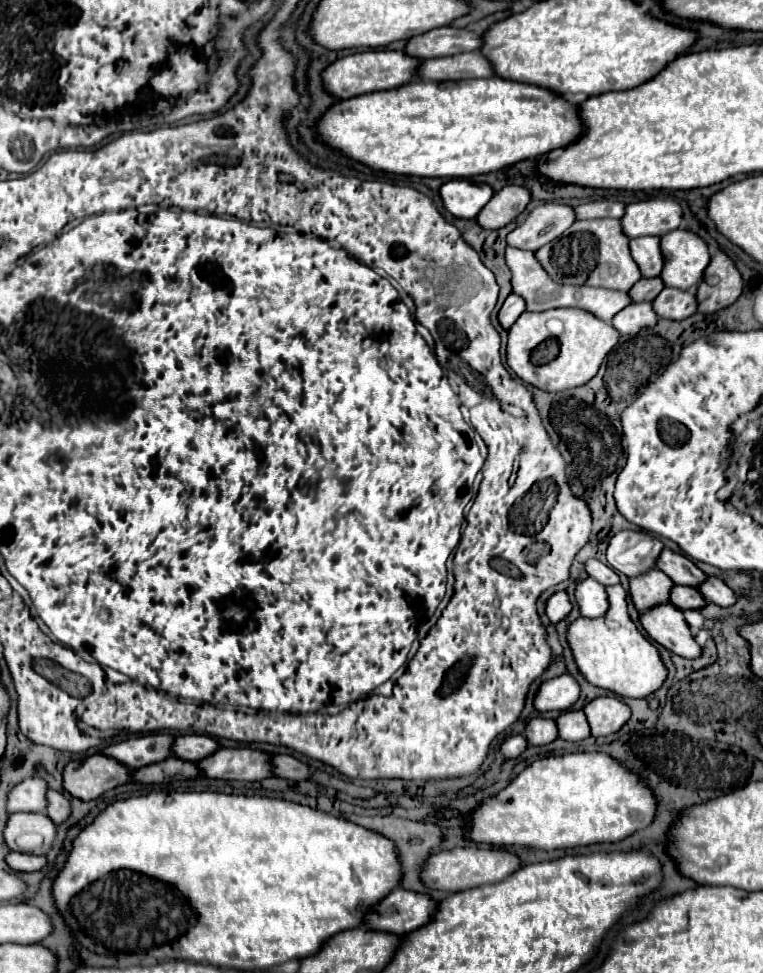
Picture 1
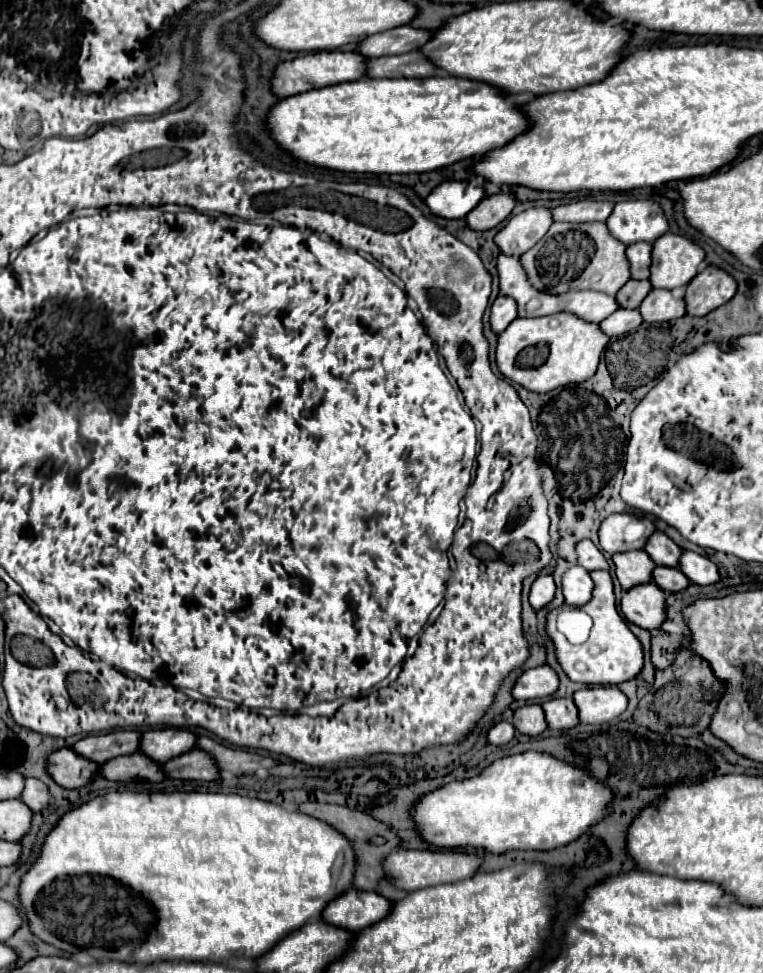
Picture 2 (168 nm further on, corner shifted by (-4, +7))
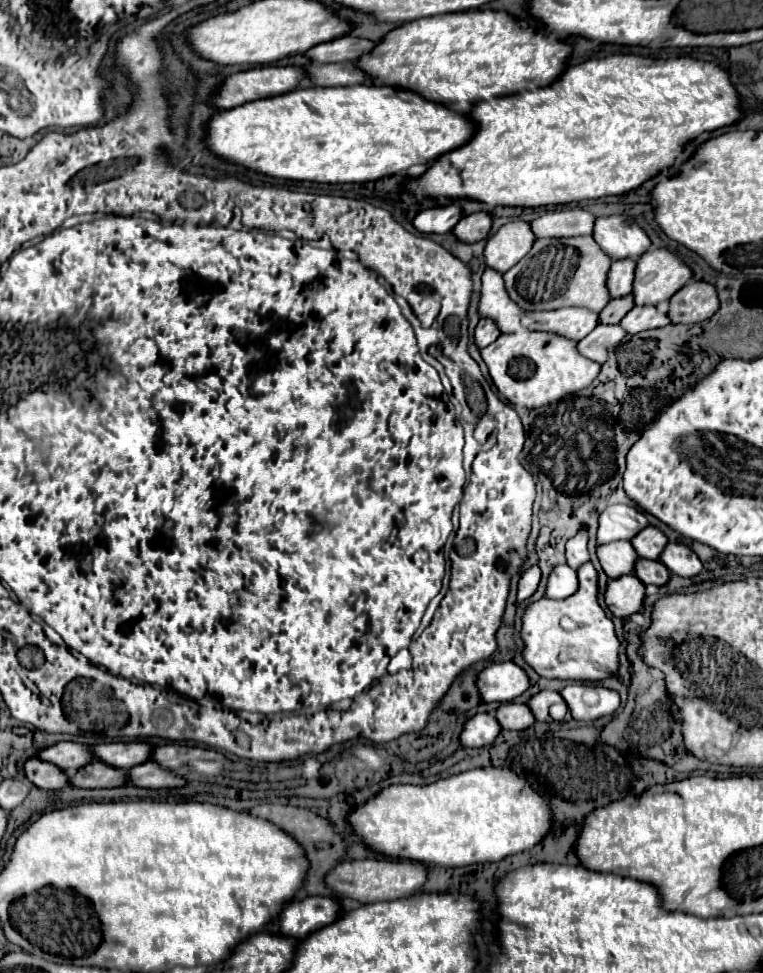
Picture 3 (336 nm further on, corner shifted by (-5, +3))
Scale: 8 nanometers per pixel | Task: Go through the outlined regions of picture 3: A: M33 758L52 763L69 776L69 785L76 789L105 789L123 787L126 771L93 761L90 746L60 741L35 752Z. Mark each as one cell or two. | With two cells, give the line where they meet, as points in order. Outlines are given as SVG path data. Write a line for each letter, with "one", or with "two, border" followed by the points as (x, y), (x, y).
A: two, border (92, 761), (84, 764), (74, 774), (69, 776)

